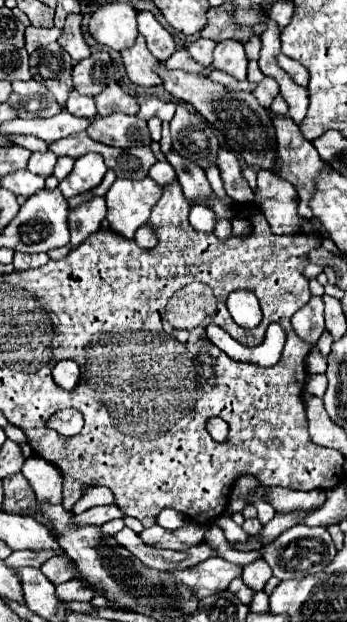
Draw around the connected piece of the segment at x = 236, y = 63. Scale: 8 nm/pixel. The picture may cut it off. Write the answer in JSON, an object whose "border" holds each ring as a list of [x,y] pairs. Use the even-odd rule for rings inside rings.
{"border":[[[222,41],[222,43],[216,45],[214,61],[212,61],[214,69],[232,75],[238,81],[244,81],[246,79],[246,65],[248,65],[248,57],[244,53],[242,43]]]}

